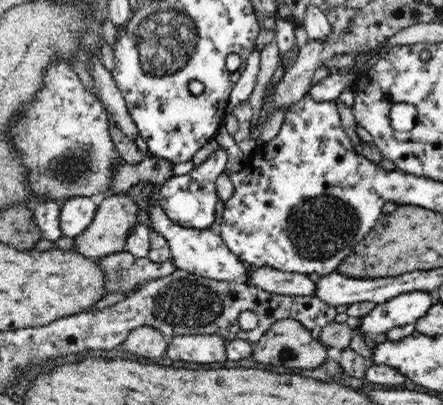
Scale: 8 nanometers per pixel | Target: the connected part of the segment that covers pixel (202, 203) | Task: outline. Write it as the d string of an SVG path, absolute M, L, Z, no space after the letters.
M218 148L203 163L194 166L187 175L172 176L159 187L158 202L171 220L185 228L209 229L215 221L215 207L219 201L216 181L225 171L227 156Z

